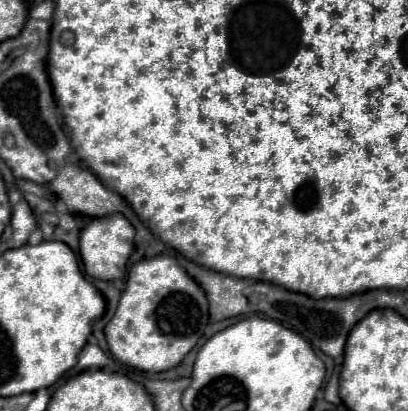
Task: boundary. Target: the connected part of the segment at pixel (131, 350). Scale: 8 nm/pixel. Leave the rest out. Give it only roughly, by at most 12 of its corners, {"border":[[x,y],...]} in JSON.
{"border":[[172,256],[132,266],[104,328],[142,372],[178,366],[208,324]]}

